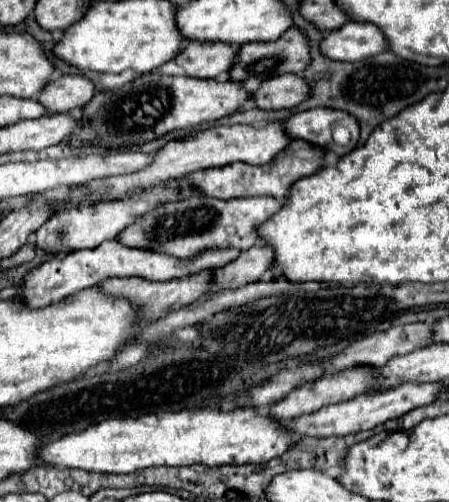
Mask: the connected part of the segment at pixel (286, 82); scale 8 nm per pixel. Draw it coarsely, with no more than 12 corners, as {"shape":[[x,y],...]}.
{"shape":[[278,75],[254,91],[260,109],[292,109],[310,97],[300,75]]}

